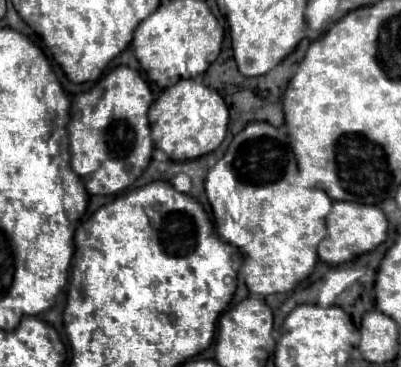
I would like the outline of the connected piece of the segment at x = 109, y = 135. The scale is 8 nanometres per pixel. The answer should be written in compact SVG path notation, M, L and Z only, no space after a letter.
M128 66L114 68L90 92L72 98L70 122L66 124L72 170L84 180L88 194L116 194L144 172L154 150L148 124L152 100L146 80Z

